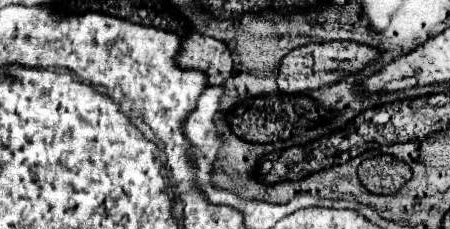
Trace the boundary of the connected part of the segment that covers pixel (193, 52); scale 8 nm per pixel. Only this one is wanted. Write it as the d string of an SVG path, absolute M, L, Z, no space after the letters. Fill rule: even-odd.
M188 34L182 38L176 64L184 70L202 70L208 78L208 86L222 84L232 74L232 56L226 44L202 34Z

